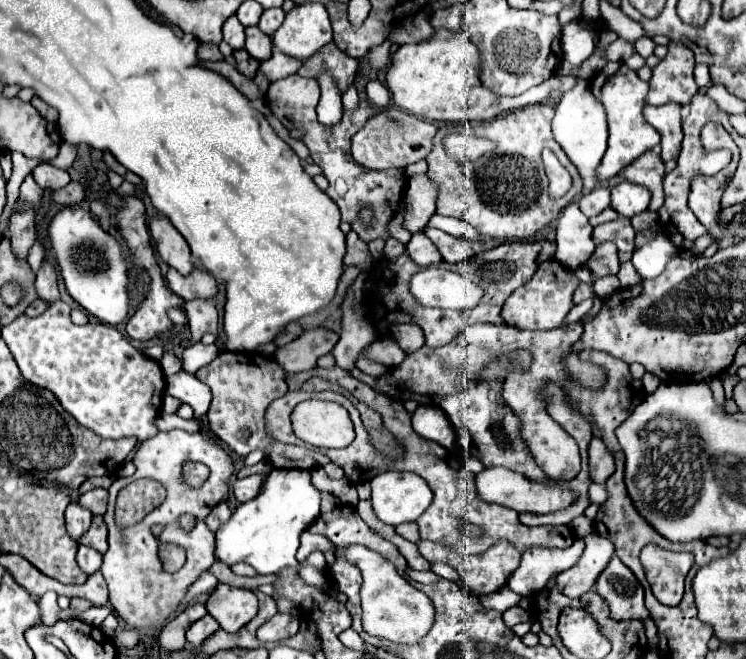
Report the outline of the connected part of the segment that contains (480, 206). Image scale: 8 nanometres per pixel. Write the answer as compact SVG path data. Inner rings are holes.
M535 104L525 106L519 110L511 110L491 122L475 122L469 124L469 128L475 134L483 134L497 142L497 150L493 154L487 154L479 158L477 162L469 164L467 168L461 168L457 160L449 158L441 146L443 134L455 132L457 126L441 126L439 132L433 138L433 150L425 158L429 164L427 176L437 184L439 196L437 196L437 214L453 216L459 220L465 220L471 224L481 236L491 238L515 238L525 240L531 238L535 232L549 226L555 218L559 218L561 210L575 200L575 196L581 194L581 176L573 162L565 156L561 146L555 142L551 132L551 120L553 120L553 106L547 104ZM543 148L555 150L559 156L559 162L569 168L569 174L573 178L571 190L553 200L547 194L547 176L541 162L541 150Z

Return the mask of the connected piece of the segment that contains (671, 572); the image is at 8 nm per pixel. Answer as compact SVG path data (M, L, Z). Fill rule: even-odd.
M649 544L641 550L641 560L653 594L669 606L681 602L683 582L693 566L693 554L667 550L663 552L659 546Z

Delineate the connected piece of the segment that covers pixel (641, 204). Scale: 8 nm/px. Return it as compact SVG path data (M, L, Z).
M627 180L611 188L611 208L627 218L639 212L645 212L649 206L649 200L651 200L651 194L645 186L631 184Z

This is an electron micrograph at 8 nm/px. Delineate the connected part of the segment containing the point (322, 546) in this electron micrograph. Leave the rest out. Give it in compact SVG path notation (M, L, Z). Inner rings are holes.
M303 532L301 534L301 546L299 546L299 552L297 552L297 560L299 562L303 562L313 550L321 550L321 552L325 552L325 550L335 550L335 544L333 542L329 542L325 536L321 536L321 534L311 534L311 532Z

